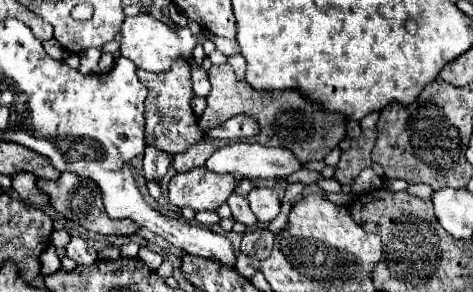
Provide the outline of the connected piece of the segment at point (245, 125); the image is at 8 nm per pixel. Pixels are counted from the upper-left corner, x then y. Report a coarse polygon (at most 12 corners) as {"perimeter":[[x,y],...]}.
{"perimeter":[[240,115],[240,139],[254,137],[260,127],[252,117]]}

